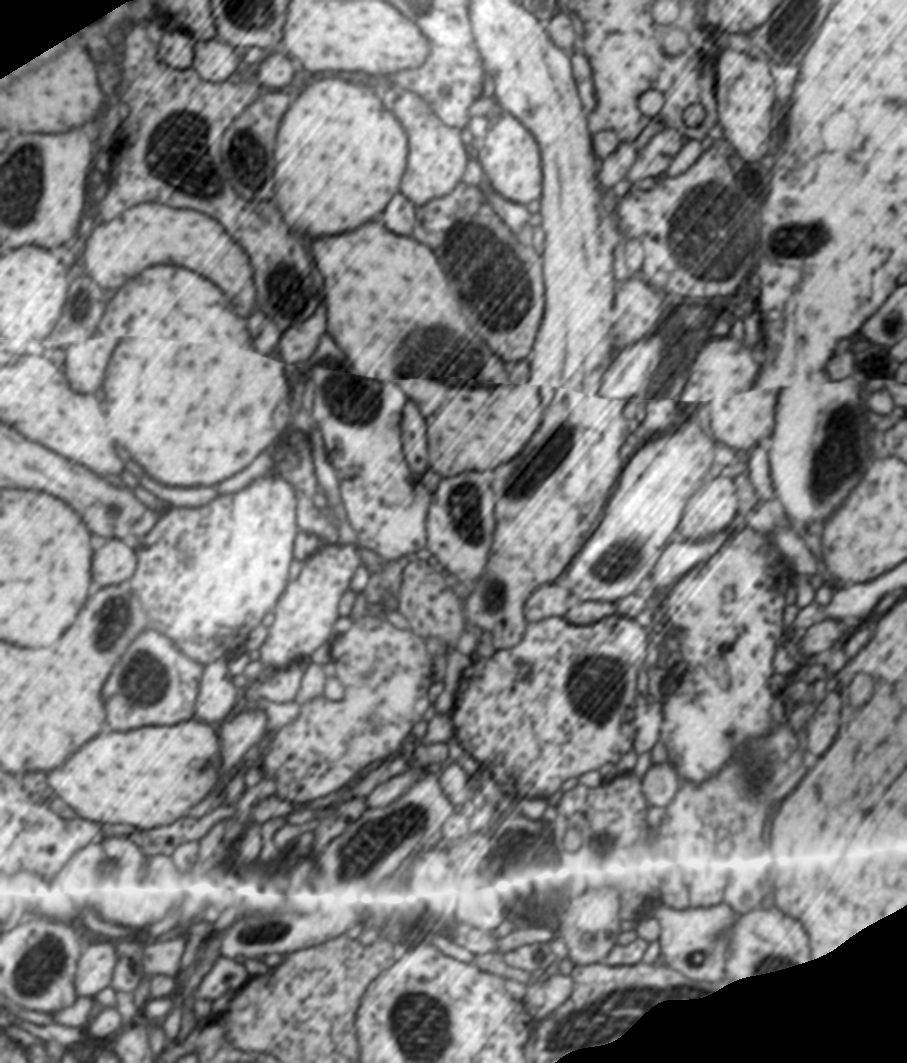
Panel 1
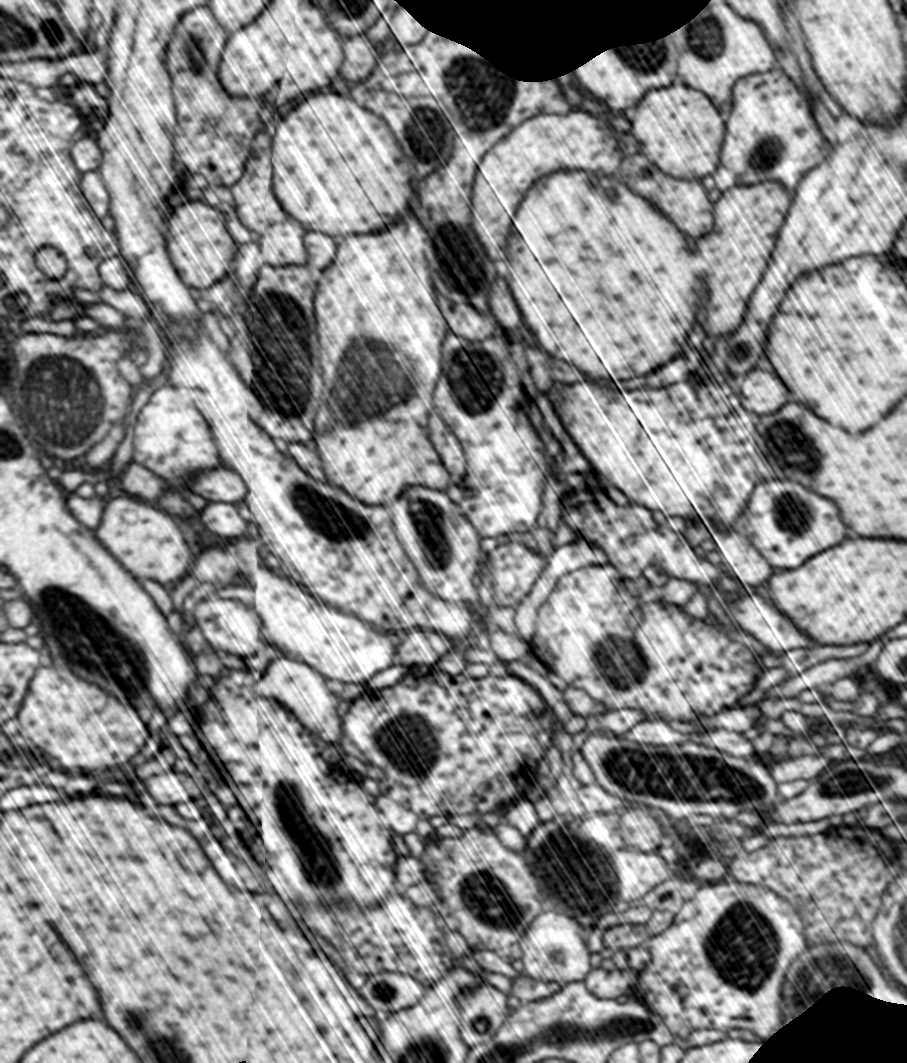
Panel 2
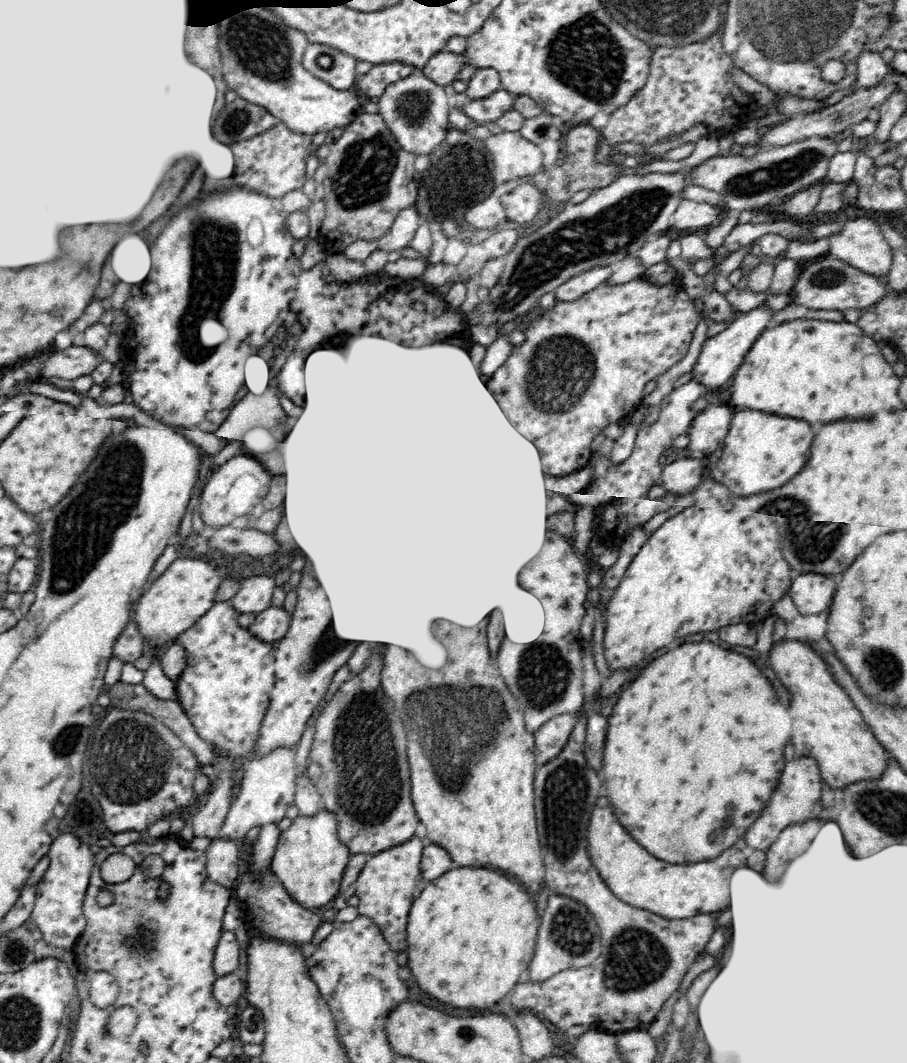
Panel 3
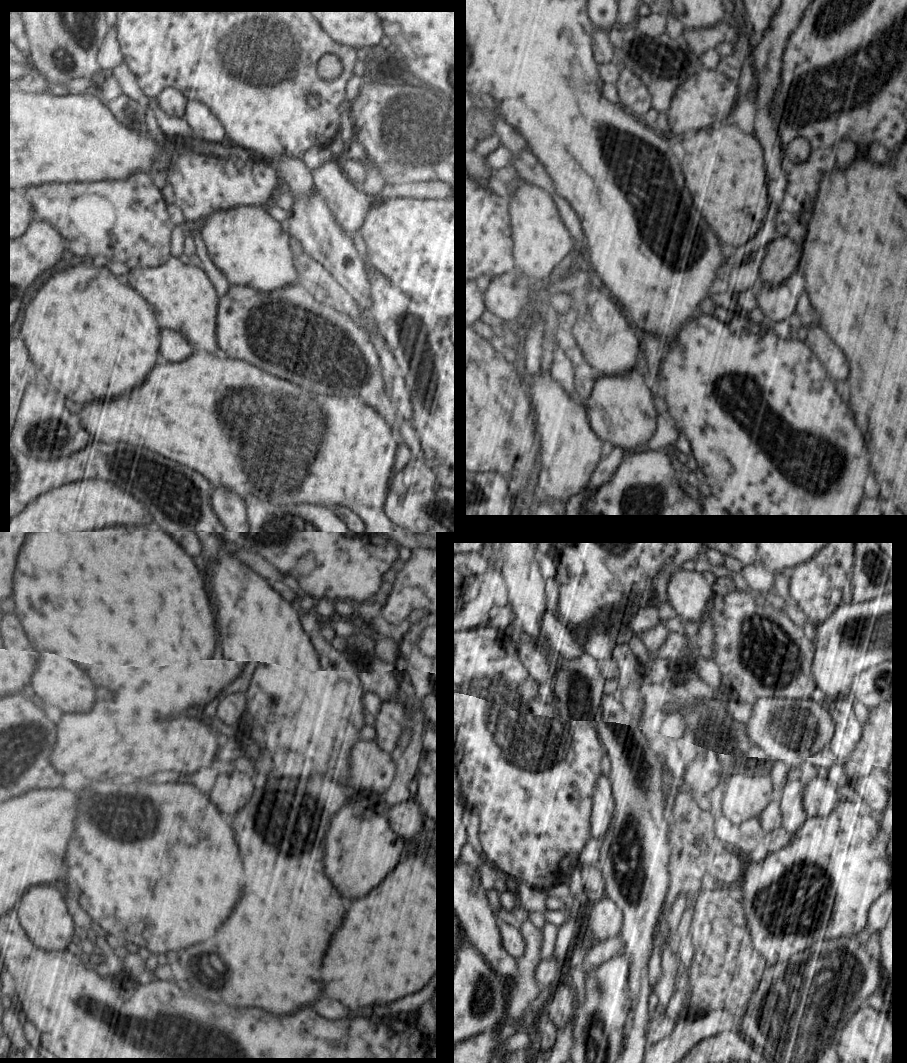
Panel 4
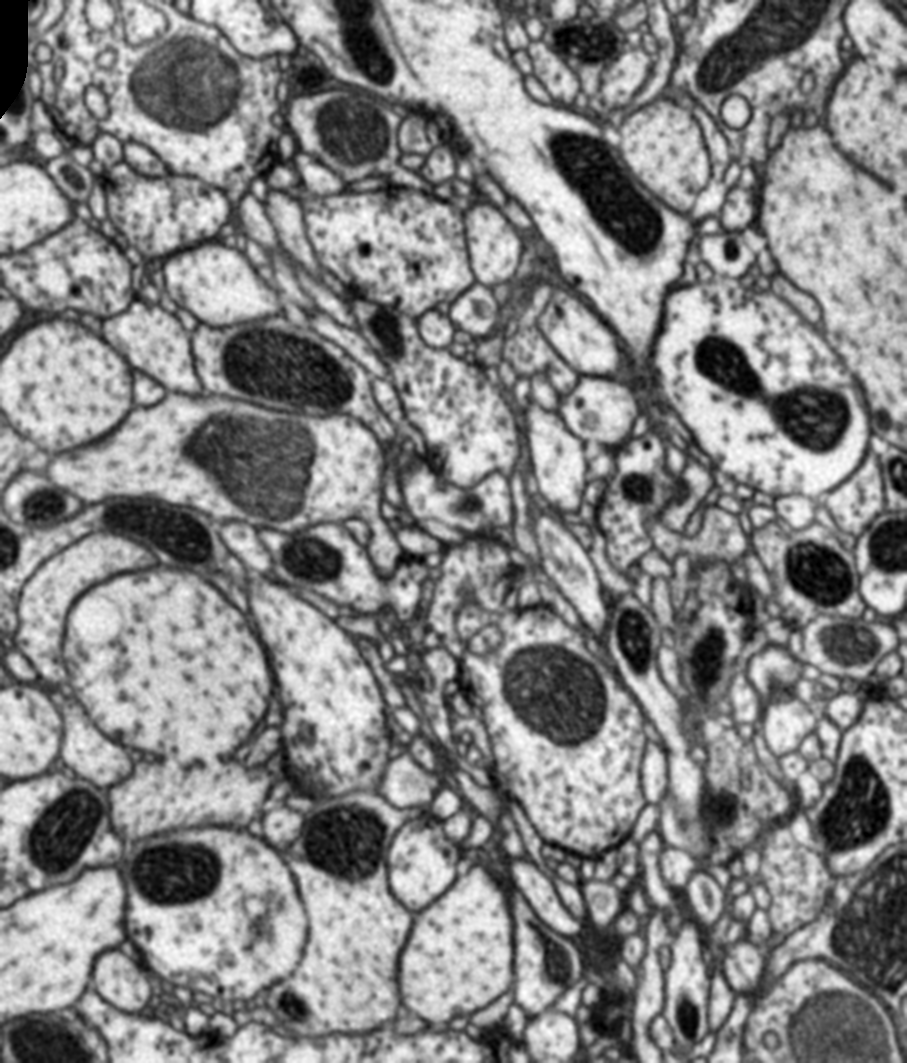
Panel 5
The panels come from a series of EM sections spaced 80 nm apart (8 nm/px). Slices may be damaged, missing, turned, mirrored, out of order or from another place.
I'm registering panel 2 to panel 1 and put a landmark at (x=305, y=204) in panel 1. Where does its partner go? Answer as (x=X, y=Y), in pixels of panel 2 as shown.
(x=397, y=199)

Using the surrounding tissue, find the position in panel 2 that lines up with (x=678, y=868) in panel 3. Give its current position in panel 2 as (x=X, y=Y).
(x=549, y=164)

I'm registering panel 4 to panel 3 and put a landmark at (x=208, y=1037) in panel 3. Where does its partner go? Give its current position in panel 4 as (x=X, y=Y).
(x=136, y=63)

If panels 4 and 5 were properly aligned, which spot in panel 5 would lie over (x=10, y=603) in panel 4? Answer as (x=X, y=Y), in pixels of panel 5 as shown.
(x=68, y=684)

